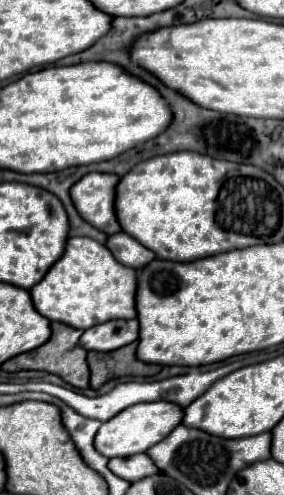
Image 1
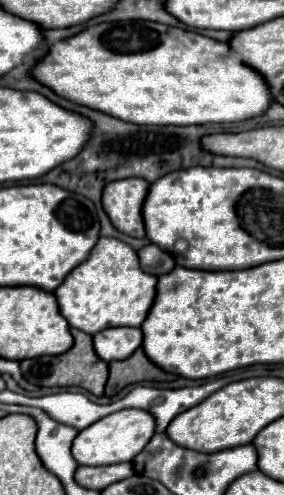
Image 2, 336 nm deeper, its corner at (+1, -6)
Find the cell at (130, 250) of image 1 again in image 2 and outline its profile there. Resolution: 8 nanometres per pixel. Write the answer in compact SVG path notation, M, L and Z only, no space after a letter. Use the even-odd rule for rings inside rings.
M156 244L142 246L138 250L138 260L140 260L140 268L148 274L154 274L154 276L162 276L176 266L174 256L170 256L168 252L158 248ZM158 270L160 270L160 274L158 274Z

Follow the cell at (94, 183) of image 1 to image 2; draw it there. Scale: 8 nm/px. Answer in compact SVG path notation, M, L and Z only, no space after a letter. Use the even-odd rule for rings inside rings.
M142 178L114 180L102 190L102 208L108 214L114 228L122 234L144 238L142 202L148 192L148 182Z

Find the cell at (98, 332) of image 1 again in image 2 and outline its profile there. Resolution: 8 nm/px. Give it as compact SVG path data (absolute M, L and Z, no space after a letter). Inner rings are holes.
M106 328L94 336L94 350L106 362L126 360L140 344L140 328Z

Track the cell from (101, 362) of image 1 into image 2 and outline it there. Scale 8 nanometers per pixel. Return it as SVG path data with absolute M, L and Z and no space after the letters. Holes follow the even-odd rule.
M138 348L138 352L134 352L130 358L126 358L124 362L110 362L110 376L108 376L108 384L106 384L106 396L112 396L112 392L120 392L124 386L128 384L136 384L136 382L168 382L174 380L174 374L164 372L162 368L158 368L156 364L152 364L144 350Z

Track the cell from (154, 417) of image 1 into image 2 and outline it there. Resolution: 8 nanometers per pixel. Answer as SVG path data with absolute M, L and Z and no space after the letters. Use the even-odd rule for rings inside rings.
M120 410L116 414L104 416L102 420L98 420L98 424L86 428L86 432L80 432L72 444L72 452L78 464L86 464L86 466L106 466L106 464L130 462L150 442L150 438L154 436L154 430L156 430L156 424L150 412Z

